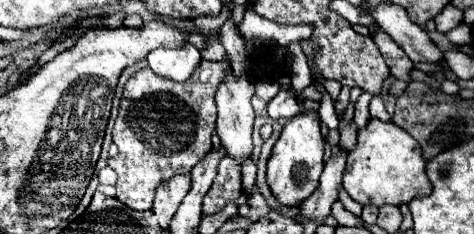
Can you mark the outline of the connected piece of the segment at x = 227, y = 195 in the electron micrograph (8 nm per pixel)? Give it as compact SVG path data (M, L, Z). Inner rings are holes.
M226 156L220 160L218 176L208 190L208 196L202 200L202 216L218 214L228 202L234 202L240 196L240 164Z

